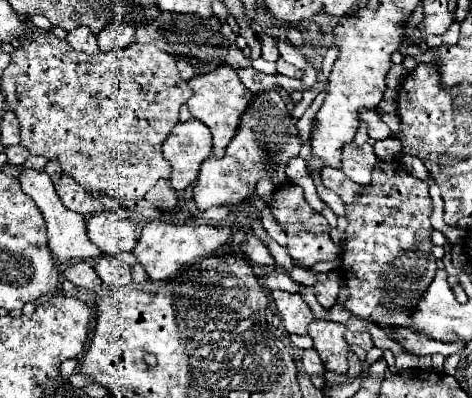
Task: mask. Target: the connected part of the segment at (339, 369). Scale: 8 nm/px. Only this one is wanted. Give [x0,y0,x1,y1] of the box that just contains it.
[309,320,349,374]

